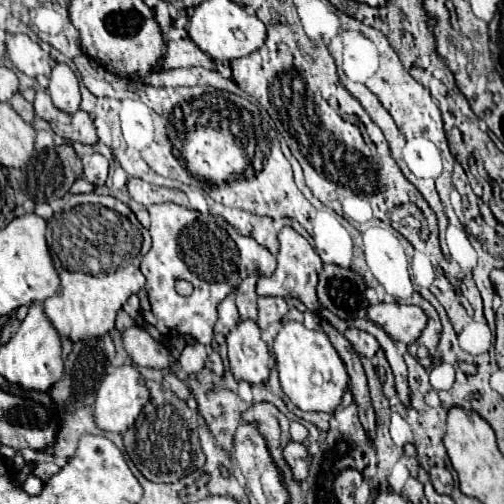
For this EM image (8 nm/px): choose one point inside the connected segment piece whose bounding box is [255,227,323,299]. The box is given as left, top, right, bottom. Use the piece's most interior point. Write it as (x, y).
(297, 263)

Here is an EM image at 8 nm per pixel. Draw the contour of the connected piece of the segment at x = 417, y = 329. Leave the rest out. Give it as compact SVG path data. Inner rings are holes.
M377 303L367 309L367 317L385 329L385 333L403 345L409 345L419 337L427 325L427 317L417 305L401 303Z

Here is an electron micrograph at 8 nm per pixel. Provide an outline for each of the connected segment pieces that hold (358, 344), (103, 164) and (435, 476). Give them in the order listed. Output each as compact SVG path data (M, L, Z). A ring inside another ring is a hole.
M347 329L343 335L345 335L345 339L349 339L349 343L353 345L353 349L359 355L365 355L367 359L375 357L375 353L379 349L379 343L373 335L369 335L367 331L361 331L361 329Z
M93 153L91 157L87 157L83 161L85 167L85 179L93 185L93 187L103 187L107 181L107 159L99 153Z
M433 467L429 471L429 477L431 477L431 483L433 483L437 493L451 495L451 491L453 491L453 477L451 477L451 473L445 467Z

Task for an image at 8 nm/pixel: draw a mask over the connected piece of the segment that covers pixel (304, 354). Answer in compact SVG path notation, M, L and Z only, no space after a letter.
M289 321L279 329L273 341L273 355L277 361L281 389L293 401L293 405L297 405L301 411L335 411L335 407L341 403L343 391L347 389L349 375L325 331L309 331L303 323Z

